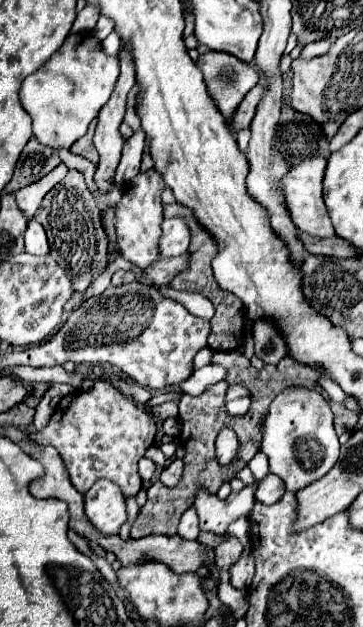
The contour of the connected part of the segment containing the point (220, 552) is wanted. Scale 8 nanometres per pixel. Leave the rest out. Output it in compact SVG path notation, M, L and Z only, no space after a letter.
M229 531L225 533L225 541L215 547L215 563L219 569L229 569L241 555L243 545L237 537L233 537Z

